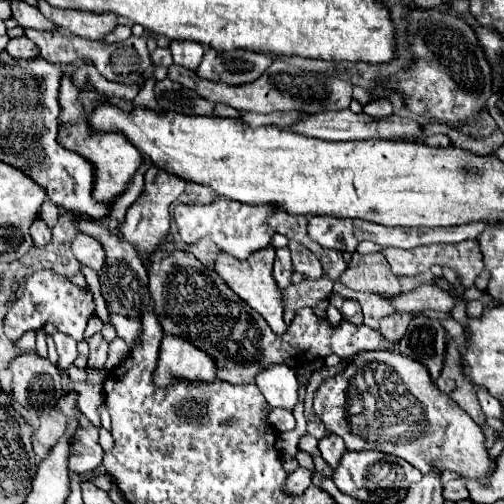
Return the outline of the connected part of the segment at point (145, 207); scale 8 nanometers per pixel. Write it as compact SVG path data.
M151 166L145 174L145 186L139 198L127 208L127 214L121 226L123 238L129 244L133 244L137 250L141 250L141 254L149 254L149 250L157 250L157 246L161 246L161 242L169 234L169 206L173 200L177 200L183 194L183 190L185 190L185 180L173 178L171 174L165 174L163 170L157 170L155 166Z

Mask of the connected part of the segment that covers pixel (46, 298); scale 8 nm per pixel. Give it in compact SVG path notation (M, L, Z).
M45 270L45 272L37 272L27 278L21 300L17 300L5 316L5 334L11 340L19 340L27 330L37 330L45 326L47 322L53 322L59 332L65 332L79 342L83 340L83 330L93 312L95 312L95 306L93 306L91 292L81 290L67 278Z

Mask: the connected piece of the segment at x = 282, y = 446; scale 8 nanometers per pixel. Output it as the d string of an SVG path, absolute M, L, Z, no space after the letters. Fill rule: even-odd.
M299 384L299 402L296 404L292 413L296 420L296 426L293 430L280 433L275 444L284 458L294 458L298 449L298 441L306 433L307 419L303 414L303 402L305 399L307 386Z

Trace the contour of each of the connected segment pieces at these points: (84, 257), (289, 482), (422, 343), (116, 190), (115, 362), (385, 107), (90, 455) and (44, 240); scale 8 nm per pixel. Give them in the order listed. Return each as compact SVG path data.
M77 234L73 240L73 254L81 264L93 268L95 272L99 272L105 266L105 250L101 242L97 242L93 236Z
M297 468L295 472L291 472L285 480L283 492L289 496L299 496L307 486L311 484L311 472L305 468Z
M417 314L399 340L399 352L407 358L421 362L427 370L431 380L435 382L445 356L445 338L447 332L441 328L439 320L431 314Z
M85 88L79 92L79 100L83 102L83 116L81 120L67 128L67 130L61 130L59 136L57 136L57 142L67 148L67 150L73 150L77 154L81 154L83 158L87 158L91 164L93 164L93 190L91 190L91 196L99 202L113 202L117 200L119 196L125 194L127 186L131 184L135 172L139 170L139 166L143 164L143 156L141 152L123 136L123 134L89 134L89 128L87 128L87 116L89 116L89 110L93 110L93 106L97 102L103 102L107 100L109 96L105 94L97 94L93 88Z
M116 336L110 343L105 369L109 372L114 370L129 354L129 348L122 338Z
M373 100L363 106L363 112L373 118L383 118L383 116L389 116L393 110L391 110L389 100Z
M81 416L81 428L73 436L71 442L71 456L69 456L69 468L71 472L89 472L95 470L103 460L103 450L99 446L99 432L97 428Z
M37 218L31 226L31 238L33 238L33 244L35 248L43 248L51 242L51 232L47 230L47 226Z

